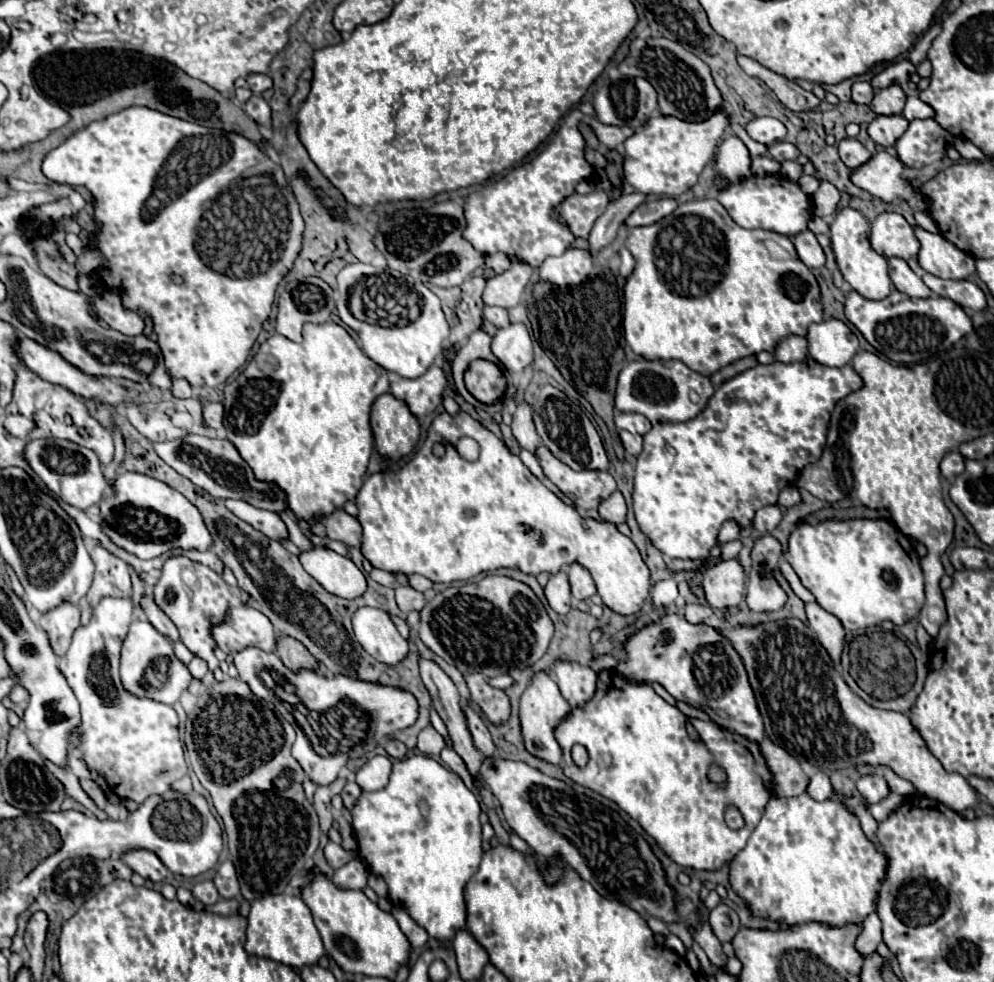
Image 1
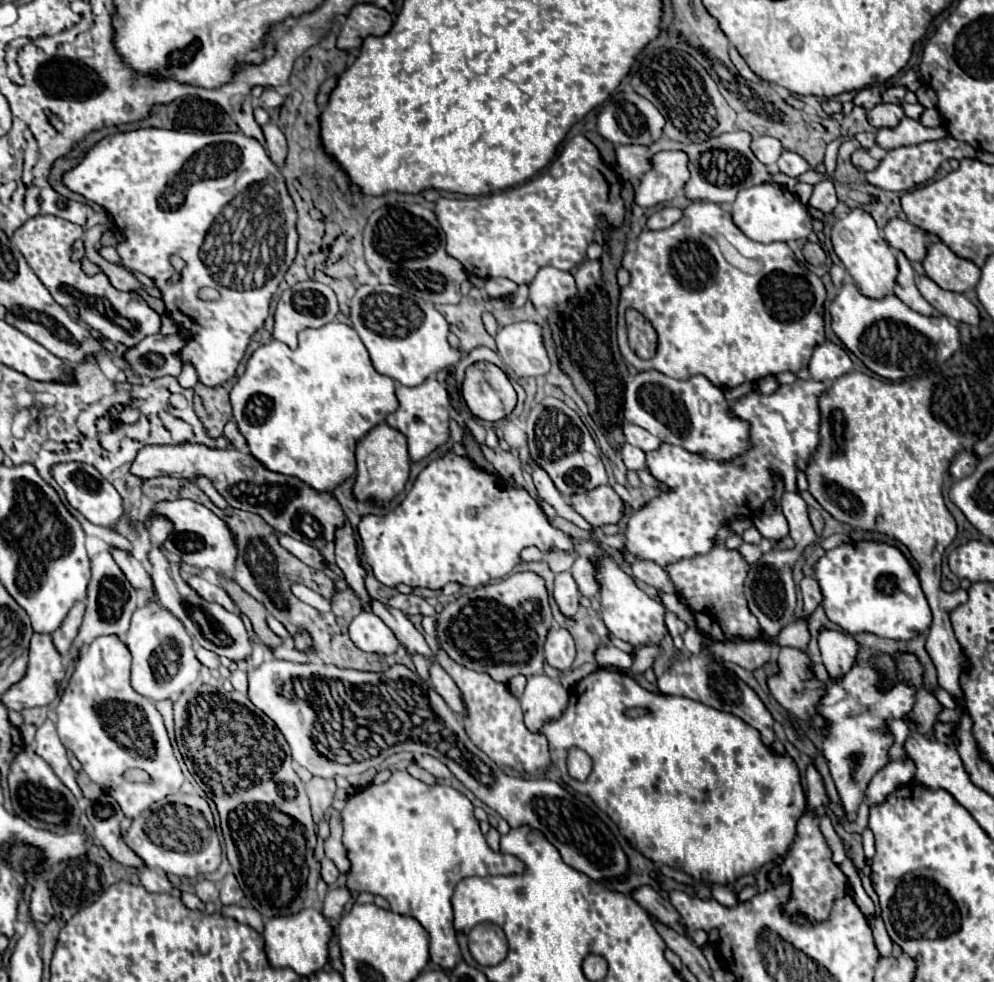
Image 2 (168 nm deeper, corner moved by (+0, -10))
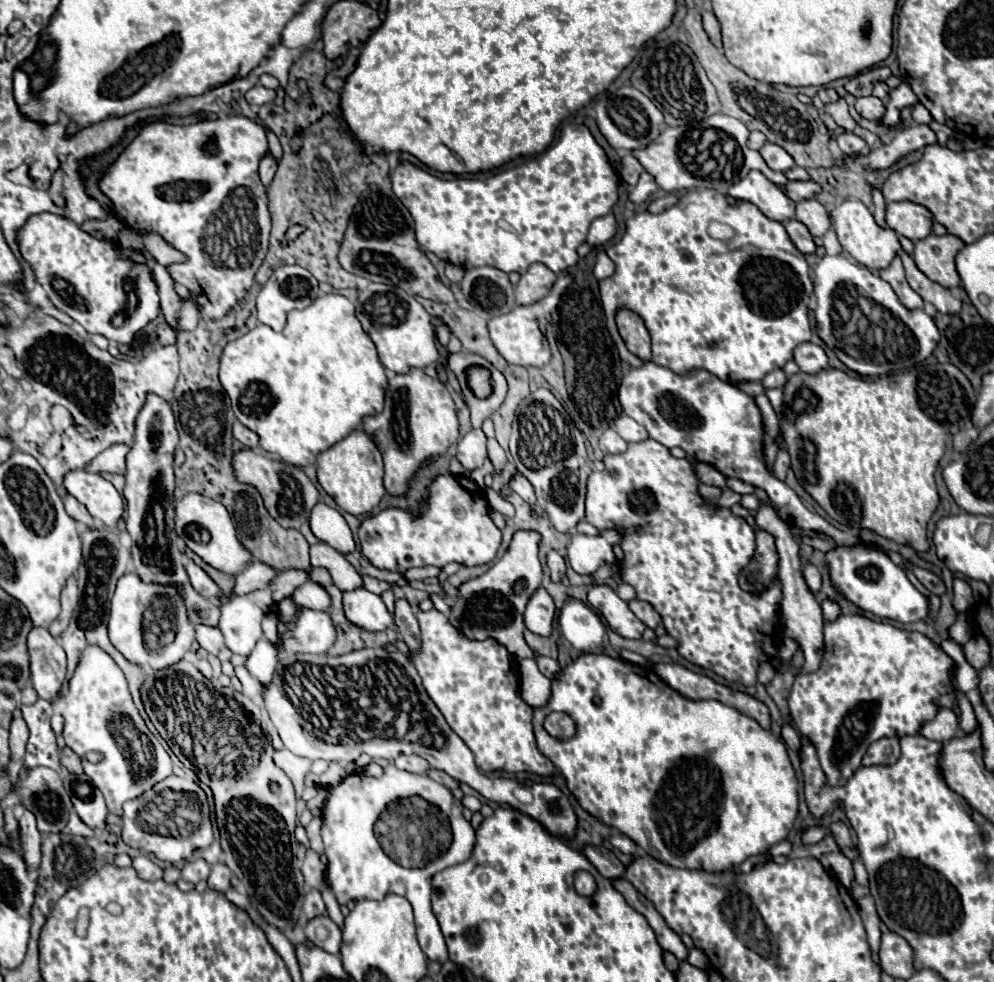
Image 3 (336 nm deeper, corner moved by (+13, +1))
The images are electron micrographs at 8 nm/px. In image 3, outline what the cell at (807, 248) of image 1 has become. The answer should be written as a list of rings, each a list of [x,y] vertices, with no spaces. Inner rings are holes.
[[[788,220],[788,222],[784,222],[784,228],[786,228],[790,240],[794,242],[794,246],[796,246],[802,254],[814,254],[816,246],[814,246],[812,234],[808,232],[808,228],[806,228],[804,224],[800,224],[798,220]]]

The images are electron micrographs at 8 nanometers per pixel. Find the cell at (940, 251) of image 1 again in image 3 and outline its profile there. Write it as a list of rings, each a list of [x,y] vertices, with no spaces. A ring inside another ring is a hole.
[[[930,234],[914,242],[914,262],[930,280],[946,288],[954,288],[960,284],[954,260],[962,248],[964,242],[952,234]]]

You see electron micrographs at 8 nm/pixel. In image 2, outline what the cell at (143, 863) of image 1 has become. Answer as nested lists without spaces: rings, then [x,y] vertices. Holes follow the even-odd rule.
[[[111,803],[109,809],[111,809],[111,817],[107,817],[107,819],[99,819],[99,817],[95,817],[93,811],[89,811],[89,821],[95,827],[97,841],[107,849],[107,853],[115,861],[129,865],[129,867],[143,867],[143,861],[125,845],[125,841],[119,833],[119,823],[123,821],[123,811],[119,809],[117,803]]]

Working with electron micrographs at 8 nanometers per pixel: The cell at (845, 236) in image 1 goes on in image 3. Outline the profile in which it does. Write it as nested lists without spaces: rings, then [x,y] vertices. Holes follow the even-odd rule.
[[[844,200],[840,206],[836,206],[830,212],[836,236],[844,248],[844,252],[848,252],[858,264],[866,266],[868,270],[882,270],[888,268],[892,258],[896,256],[900,244],[898,244],[898,236],[890,230],[890,228],[880,228],[870,210],[860,202],[860,200]]]

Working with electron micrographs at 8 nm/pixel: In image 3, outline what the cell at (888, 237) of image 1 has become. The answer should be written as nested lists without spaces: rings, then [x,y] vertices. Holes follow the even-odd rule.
[[[908,200],[886,204],[886,224],[898,236],[906,236],[912,242],[926,238],[932,232],[930,212],[924,206]]]

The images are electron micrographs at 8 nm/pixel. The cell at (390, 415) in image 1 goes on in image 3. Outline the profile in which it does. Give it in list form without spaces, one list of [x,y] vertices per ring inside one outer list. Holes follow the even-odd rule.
[[[360,428],[350,432],[344,440],[328,448],[318,456],[318,482],[322,488],[336,500],[336,504],[354,514],[368,514],[372,508],[376,508],[386,494],[384,484],[384,462],[382,454],[378,452],[378,446],[374,444],[374,438],[368,432],[362,432]]]

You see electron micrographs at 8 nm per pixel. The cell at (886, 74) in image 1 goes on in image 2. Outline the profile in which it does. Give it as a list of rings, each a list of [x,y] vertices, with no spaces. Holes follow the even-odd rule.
[[[885,87],[883,89],[883,101],[901,105],[908,90],[905,87]]]

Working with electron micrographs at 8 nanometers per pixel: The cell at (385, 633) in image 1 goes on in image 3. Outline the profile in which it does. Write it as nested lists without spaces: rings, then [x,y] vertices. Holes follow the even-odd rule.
[[[364,588],[344,592],[344,614],[352,624],[358,624],[366,632],[382,632],[394,626],[382,598]]]

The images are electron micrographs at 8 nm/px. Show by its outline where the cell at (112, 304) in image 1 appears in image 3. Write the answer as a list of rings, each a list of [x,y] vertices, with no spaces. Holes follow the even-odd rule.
[[[42,212],[30,216],[26,224],[16,232],[18,248],[22,258],[32,266],[36,280],[46,290],[50,302],[66,312],[72,320],[80,322],[90,334],[102,334],[108,340],[114,340],[118,344],[128,344],[160,312],[160,298],[158,288],[150,276],[148,266],[134,264],[130,260],[122,260],[120,252],[112,246],[108,240],[98,240],[80,230],[78,224],[74,224],[66,216],[58,216],[52,212]]]

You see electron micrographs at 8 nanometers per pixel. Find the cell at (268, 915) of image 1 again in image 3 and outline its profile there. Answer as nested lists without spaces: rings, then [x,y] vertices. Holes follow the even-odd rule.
[[[316,916],[314,920],[304,922],[302,932],[306,936],[306,942],[312,942],[314,946],[324,948],[330,954],[338,954],[342,932],[328,916]]]

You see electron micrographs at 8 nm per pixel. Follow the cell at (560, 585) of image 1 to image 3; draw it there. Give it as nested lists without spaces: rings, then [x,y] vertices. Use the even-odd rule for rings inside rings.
[[[552,550],[552,552],[548,554],[546,564],[548,564],[548,570],[550,570],[552,582],[562,582],[564,576],[566,576],[566,562],[564,562],[564,558],[562,558],[558,552]]]

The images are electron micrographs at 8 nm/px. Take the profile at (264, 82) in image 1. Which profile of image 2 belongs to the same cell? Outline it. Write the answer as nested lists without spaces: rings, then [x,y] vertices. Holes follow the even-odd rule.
[[[265,89],[257,101],[259,107],[263,109],[273,109],[273,107],[281,107],[283,105],[283,95],[279,95],[275,89]]]

